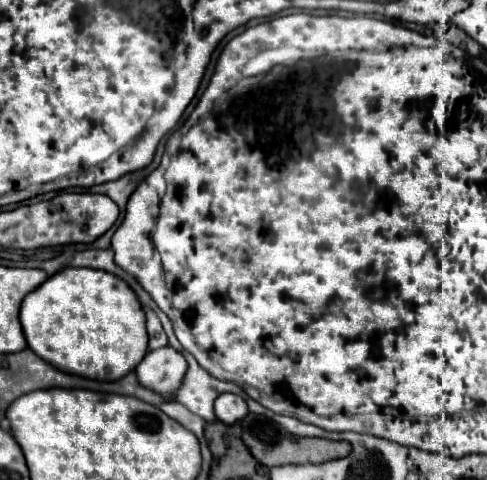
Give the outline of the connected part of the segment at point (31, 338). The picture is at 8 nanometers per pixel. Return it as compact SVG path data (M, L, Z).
M62 268L26 294L20 322L28 348L68 374L114 382L148 352L146 318L134 290L104 270Z

